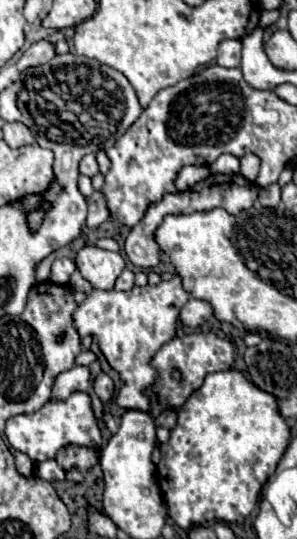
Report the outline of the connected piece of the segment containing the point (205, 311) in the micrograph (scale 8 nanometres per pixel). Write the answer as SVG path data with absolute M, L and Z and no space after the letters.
M190 298L180 310L180 322L184 326L188 326L188 328L198 328L208 318L212 318L212 306L208 302L204 302L204 300Z

